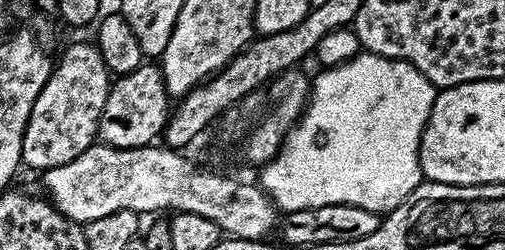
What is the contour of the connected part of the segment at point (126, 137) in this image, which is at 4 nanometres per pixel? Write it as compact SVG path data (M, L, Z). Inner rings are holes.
M143 63L136 71L121 74L111 84L98 124L101 144L117 149L139 149L141 145L157 142L171 109L172 98L166 92L161 68L157 64Z

